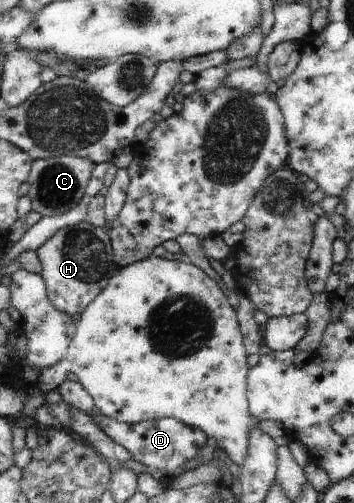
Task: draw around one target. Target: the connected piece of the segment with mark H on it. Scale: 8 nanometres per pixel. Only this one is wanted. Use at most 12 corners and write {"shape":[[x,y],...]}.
{"shape":[[81,221],[36,251],[51,302],[83,314],[119,268],[110,233]]}

